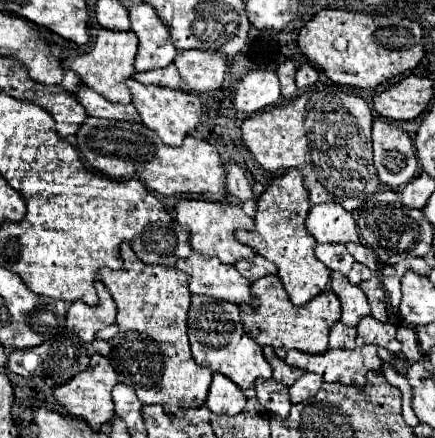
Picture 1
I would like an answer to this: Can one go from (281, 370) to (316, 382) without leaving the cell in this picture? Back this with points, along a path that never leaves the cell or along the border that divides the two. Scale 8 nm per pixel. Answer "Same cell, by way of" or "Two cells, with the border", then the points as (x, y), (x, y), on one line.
Two cells, with the border (289, 388), (292, 385), (294, 385), (294, 383), (300, 377), (302, 377), (302, 375), (305, 372)

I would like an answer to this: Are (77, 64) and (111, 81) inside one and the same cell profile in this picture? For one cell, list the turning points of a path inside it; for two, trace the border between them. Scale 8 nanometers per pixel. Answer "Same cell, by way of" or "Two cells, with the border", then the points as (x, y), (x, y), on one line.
Same cell, by way of (106, 76)

